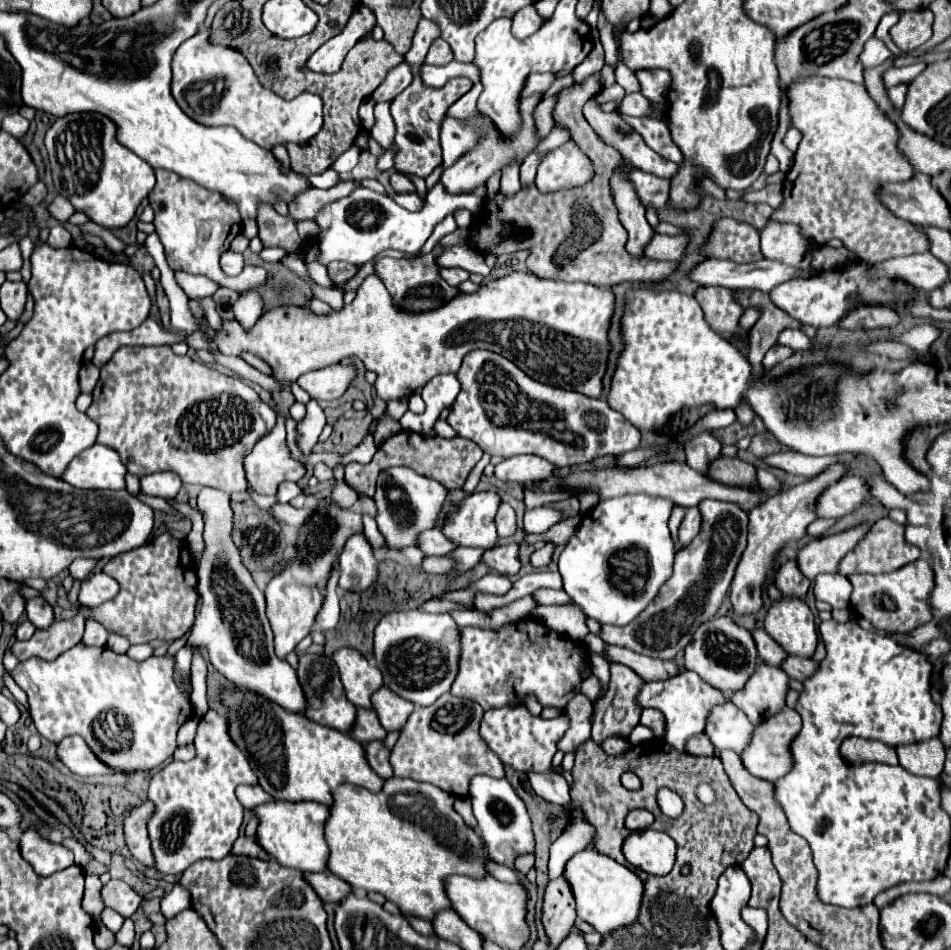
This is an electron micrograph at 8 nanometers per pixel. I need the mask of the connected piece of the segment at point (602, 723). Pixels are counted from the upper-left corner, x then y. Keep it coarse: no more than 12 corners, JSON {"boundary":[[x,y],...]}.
{"boundary":[[610,664],[606,694],[594,704],[592,740],[630,736],[640,722],[640,680]]}

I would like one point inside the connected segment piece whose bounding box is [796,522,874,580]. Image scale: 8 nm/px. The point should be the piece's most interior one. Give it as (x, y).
(824, 554)

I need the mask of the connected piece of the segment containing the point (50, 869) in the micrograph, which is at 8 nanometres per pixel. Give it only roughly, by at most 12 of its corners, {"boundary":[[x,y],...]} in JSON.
{"boundary":[[22,834],[22,858],[40,876],[74,864],[72,850]]}

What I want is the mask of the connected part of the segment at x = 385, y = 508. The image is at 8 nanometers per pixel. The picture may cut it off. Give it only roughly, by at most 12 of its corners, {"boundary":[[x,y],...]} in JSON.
{"boundary":[[410,468],[378,476],[376,524],[388,548],[418,546],[448,490]]}

